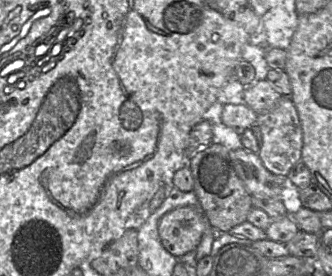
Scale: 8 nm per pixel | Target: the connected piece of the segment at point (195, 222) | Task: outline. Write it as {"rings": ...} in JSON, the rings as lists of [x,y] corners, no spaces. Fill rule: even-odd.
{"rings":[[[183,206],[164,214],[158,224],[163,247],[175,257],[194,250],[209,222],[200,208]]]}

